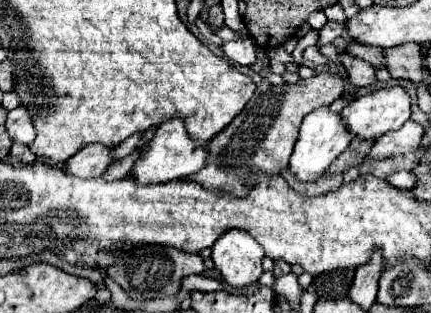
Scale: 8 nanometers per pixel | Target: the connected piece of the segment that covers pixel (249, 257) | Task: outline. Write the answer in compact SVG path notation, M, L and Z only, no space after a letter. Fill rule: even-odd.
M243 229L225 231L213 245L215 269L231 287L247 287L263 273L263 247Z

